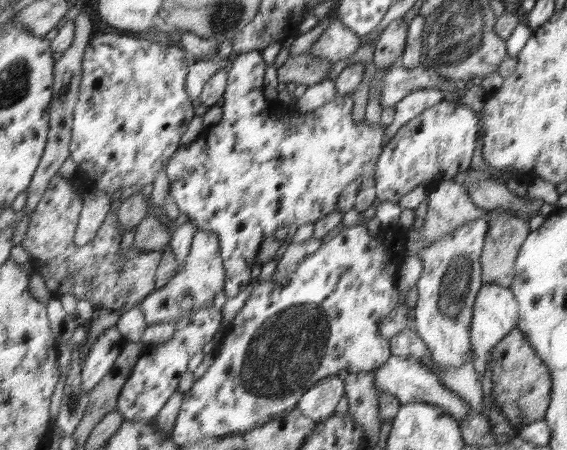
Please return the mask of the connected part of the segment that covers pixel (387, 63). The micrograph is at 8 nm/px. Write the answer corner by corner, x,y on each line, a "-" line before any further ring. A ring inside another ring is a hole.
403,17
392,21
380,34
375,44
374,64
376,69
392,67
403,55
408,34
408,25

